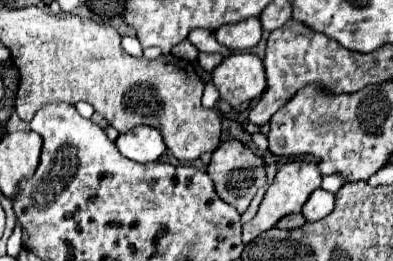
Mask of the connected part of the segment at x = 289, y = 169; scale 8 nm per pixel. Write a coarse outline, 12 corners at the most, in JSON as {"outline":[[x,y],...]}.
{"outline":[[315,162],[283,164],[243,242],[299,212],[321,186]]}

